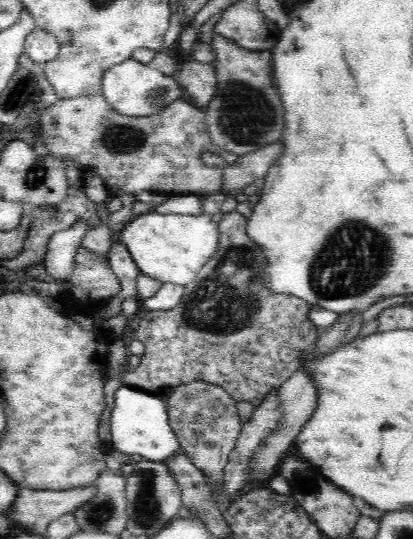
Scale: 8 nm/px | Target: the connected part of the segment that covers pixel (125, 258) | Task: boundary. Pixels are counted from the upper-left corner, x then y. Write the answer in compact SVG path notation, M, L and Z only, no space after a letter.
M113 239L112 246L107 252L112 270L120 278L124 278L124 294L137 294L137 278L141 273L134 263L128 247L118 239Z

